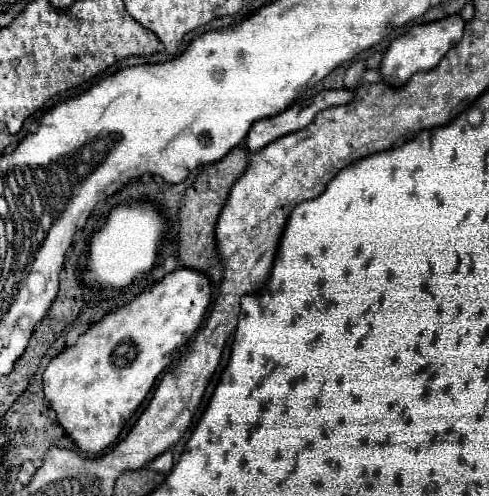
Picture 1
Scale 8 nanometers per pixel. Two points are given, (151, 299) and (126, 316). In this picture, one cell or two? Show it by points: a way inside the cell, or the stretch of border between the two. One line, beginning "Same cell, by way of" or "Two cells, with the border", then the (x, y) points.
Same cell, by way of (142, 315)

